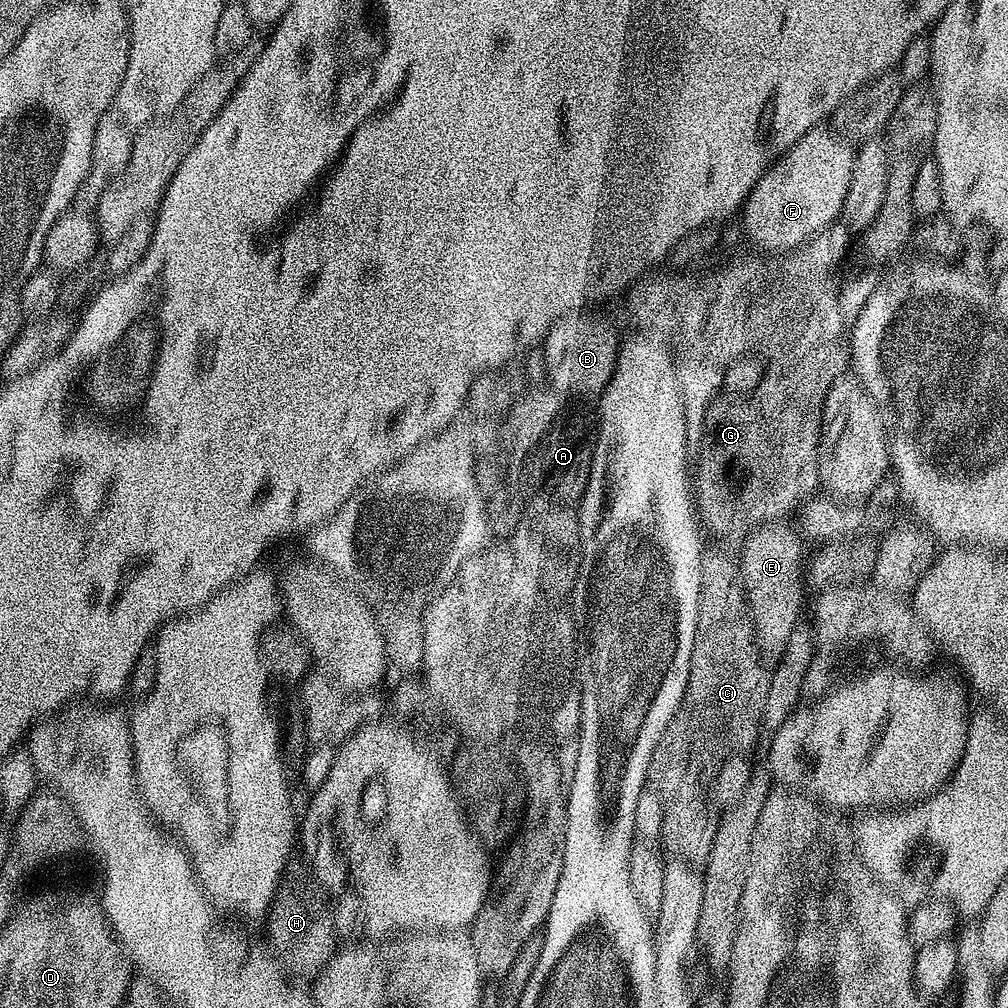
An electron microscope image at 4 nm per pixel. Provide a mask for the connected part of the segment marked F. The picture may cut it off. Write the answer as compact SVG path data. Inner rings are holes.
M811 128L785 156L766 169L750 190L742 209L747 239L752 239L760 247L757 249L765 253L788 254L830 227L843 213L853 159L853 145L835 128Z

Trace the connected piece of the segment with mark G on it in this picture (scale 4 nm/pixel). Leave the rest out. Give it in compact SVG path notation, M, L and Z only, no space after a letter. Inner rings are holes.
M833 342L831 344L819 344L810 350L801 360L791 365L781 376L765 375L765 378L758 387L752 391L749 396L743 398L733 398L731 395L724 394L712 401L712 405L706 410L704 415L704 430L698 441L700 447L700 469L694 472L694 507L698 513L698 519L705 529L708 528L716 536L737 536L743 538L752 532L758 526L766 522L782 520L792 515L803 505L804 501L809 499L821 487L820 482L820 431L824 421L824 407L826 406L826 394L830 386L840 376L845 375L850 368L850 352L847 347L843 348L843 343Z

